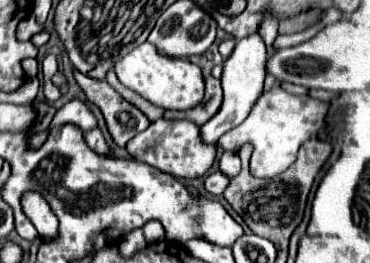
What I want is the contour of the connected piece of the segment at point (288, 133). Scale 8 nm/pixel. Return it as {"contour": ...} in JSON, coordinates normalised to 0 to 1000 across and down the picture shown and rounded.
{"contour":[[[749,312],[732,342],[705,357],[673,449],[657,471],[635,479],[630,494],[608,502],[592,525],[592,555],[608,574],[622,574],[643,570],[659,548],[684,548],[678,662],[695,677],[732,677],[792,624],[797,586],[819,540],[857,525],[868,494],[873,494],[873,525],[884,517],[878,494],[884,426],[889,426],[889,388],[868,388],[841,365],[781,357],[776,342],[759,335],[759,312]]]}

